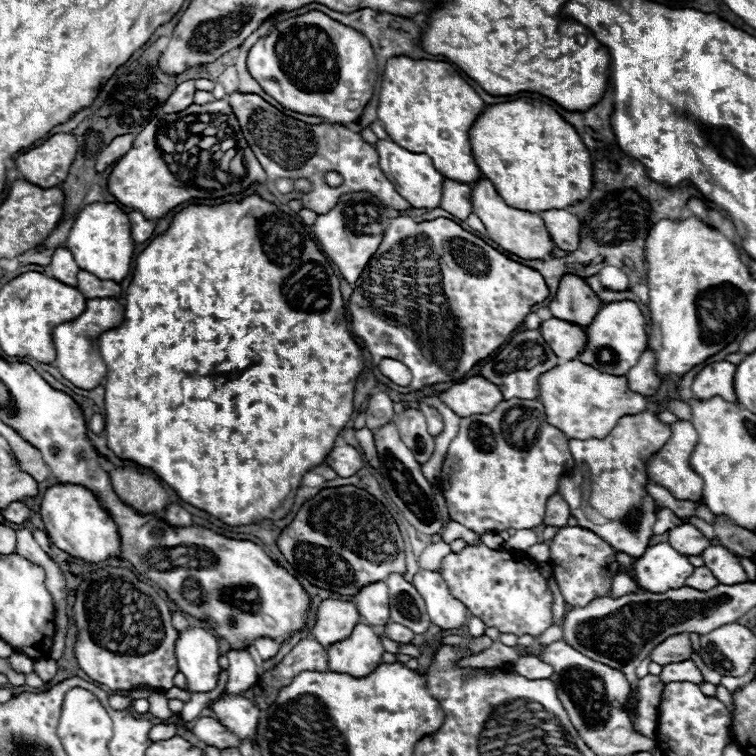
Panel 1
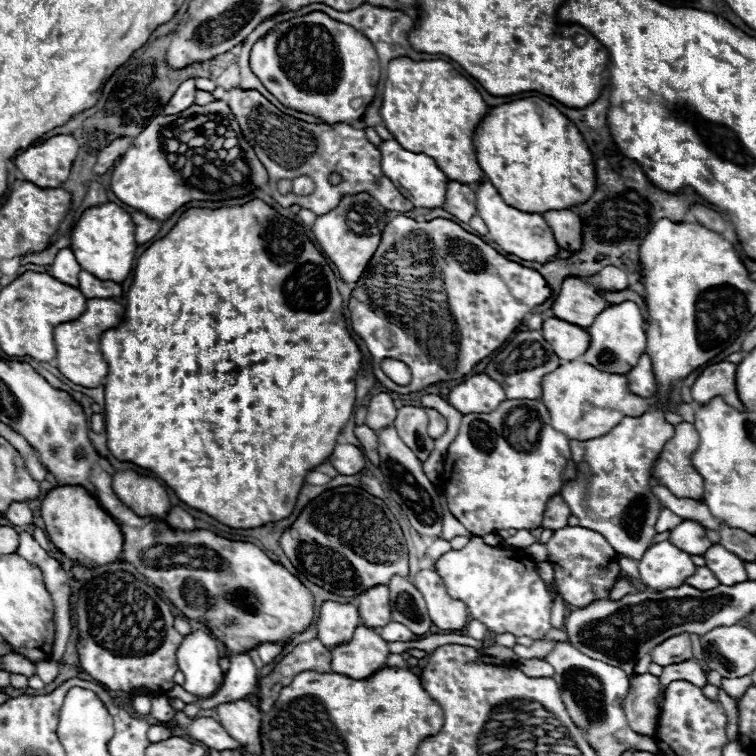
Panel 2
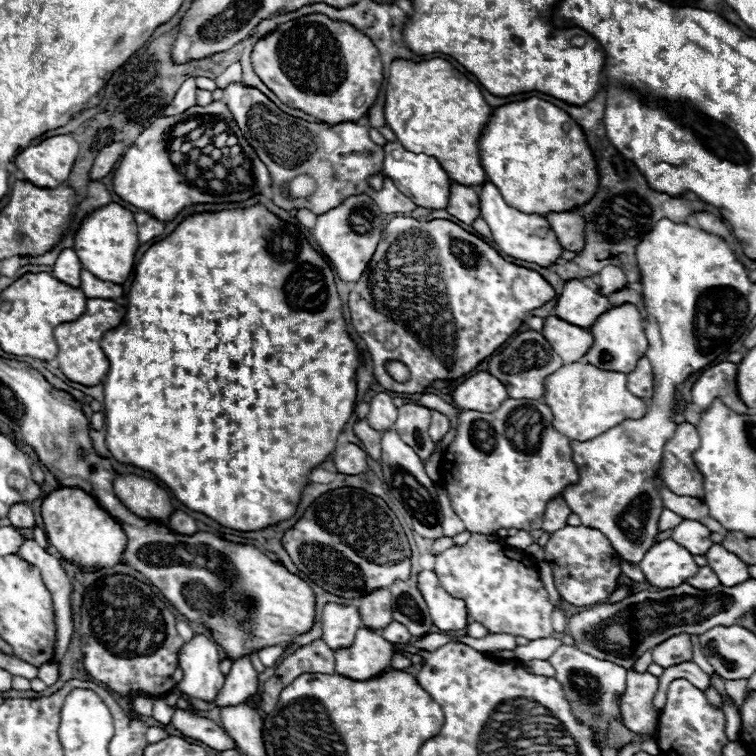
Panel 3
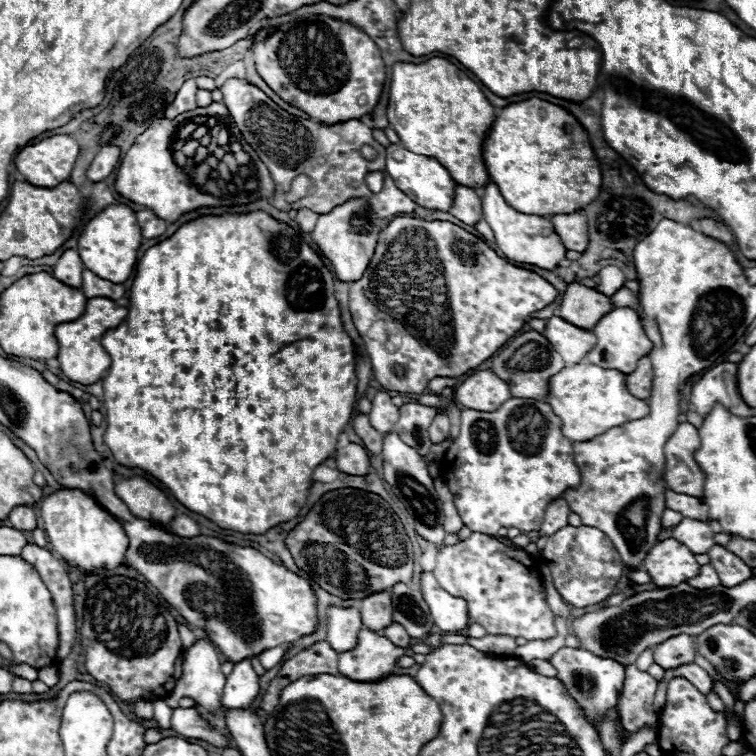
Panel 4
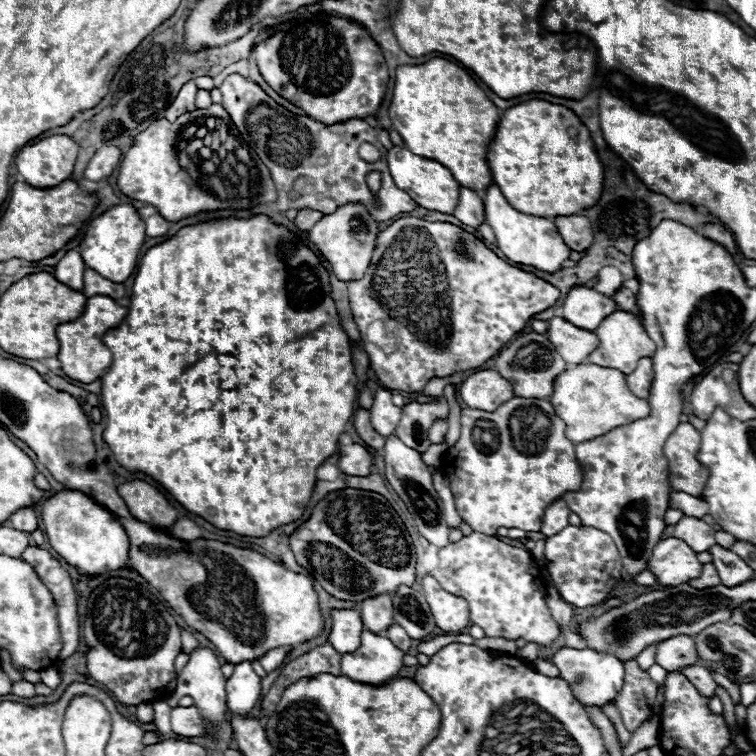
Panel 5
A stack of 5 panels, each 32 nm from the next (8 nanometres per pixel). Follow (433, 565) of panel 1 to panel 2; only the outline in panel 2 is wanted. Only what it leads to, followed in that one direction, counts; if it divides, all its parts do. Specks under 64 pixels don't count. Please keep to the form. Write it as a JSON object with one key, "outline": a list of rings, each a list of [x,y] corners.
{"outline":[[[438,538],[438,540],[434,540],[434,542],[428,546],[428,550],[426,550],[426,558],[428,558],[428,560],[432,560],[432,562],[436,564],[436,562],[438,562],[438,558],[440,558],[440,556],[444,556],[448,550],[450,550],[450,542],[446,542],[446,540]]]}

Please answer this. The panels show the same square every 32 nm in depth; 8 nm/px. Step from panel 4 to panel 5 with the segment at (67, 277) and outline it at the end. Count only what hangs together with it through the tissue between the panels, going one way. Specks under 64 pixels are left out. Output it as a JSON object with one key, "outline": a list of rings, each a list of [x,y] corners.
{"outline":[[[68,250],[62,256],[62,260],[54,266],[54,278],[74,290],[82,290],[84,270],[86,270],[86,264],[84,264],[82,256],[76,250]]]}

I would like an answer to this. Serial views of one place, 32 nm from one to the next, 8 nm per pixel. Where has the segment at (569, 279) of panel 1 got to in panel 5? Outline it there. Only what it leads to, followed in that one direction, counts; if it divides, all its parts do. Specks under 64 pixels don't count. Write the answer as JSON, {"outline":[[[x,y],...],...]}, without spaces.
{"outline":[[[572,286],[568,296],[564,298],[562,308],[562,318],[568,320],[570,324],[576,324],[578,328],[596,330],[604,316],[612,314],[618,306],[612,298],[598,294],[594,288]]]}

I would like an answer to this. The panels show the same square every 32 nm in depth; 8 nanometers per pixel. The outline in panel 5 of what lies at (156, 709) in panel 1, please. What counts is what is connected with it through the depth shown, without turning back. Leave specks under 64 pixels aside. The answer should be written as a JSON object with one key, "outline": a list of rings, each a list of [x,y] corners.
{"outline":[[[156,700],[154,702],[154,724],[156,724],[156,730],[160,734],[172,734],[172,728],[170,728],[170,706],[164,702],[164,700]]]}

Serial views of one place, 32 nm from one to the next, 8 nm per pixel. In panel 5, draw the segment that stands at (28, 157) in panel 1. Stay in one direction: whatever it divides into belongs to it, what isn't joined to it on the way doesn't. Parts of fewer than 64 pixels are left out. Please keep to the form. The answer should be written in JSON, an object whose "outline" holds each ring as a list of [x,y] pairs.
{"outline":[[[50,136],[34,146],[24,146],[16,156],[16,170],[34,188],[52,188],[68,180],[78,156],[78,144],[70,136]]]}

